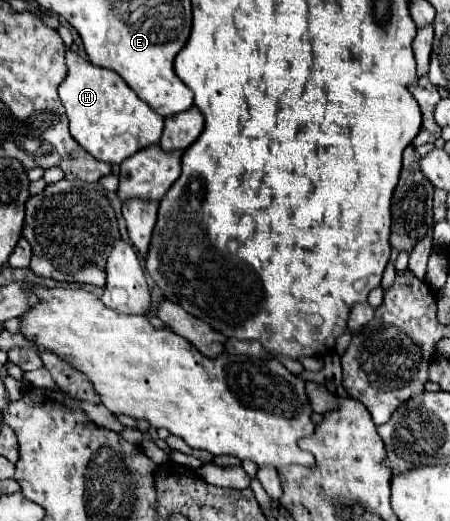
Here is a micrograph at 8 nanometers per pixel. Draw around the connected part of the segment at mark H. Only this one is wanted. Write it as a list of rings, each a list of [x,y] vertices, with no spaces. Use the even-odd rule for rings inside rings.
[[[66,53],[68,75],[58,87],[62,105],[70,121],[70,135],[96,159],[106,163],[122,163],[136,151],[154,145],[162,137],[164,117],[154,113],[136,93],[126,85],[126,81],[110,71],[92,65],[78,53]]]

